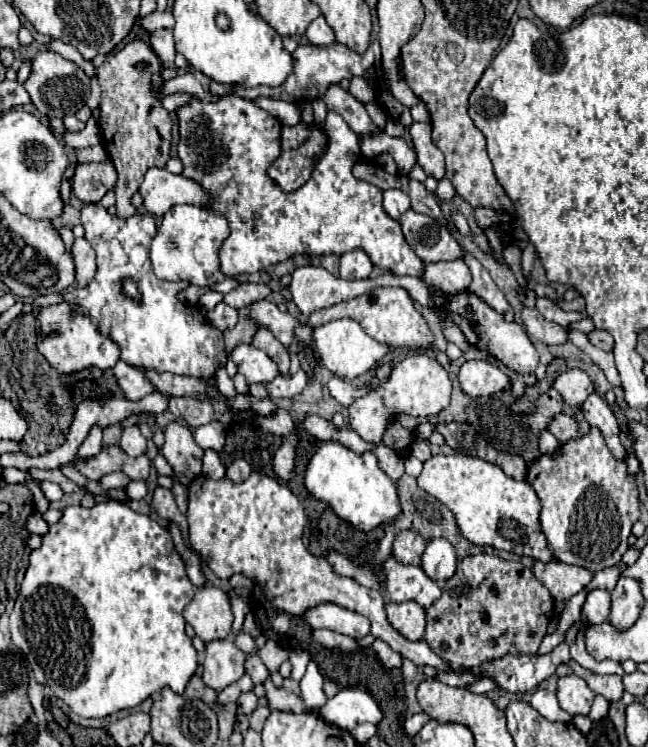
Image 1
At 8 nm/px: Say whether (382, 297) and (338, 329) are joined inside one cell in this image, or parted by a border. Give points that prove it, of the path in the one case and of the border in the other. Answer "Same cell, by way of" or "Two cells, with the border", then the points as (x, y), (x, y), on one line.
Two cells, with the border (313, 329), (328, 324), (333, 320), (350, 318), (358, 322), (361, 328), (373, 340), (381, 344), (397, 347)

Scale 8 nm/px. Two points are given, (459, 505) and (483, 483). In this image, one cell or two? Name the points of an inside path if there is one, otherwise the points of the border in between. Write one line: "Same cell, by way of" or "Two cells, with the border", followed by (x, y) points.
Same cell, by way of (476, 496)

